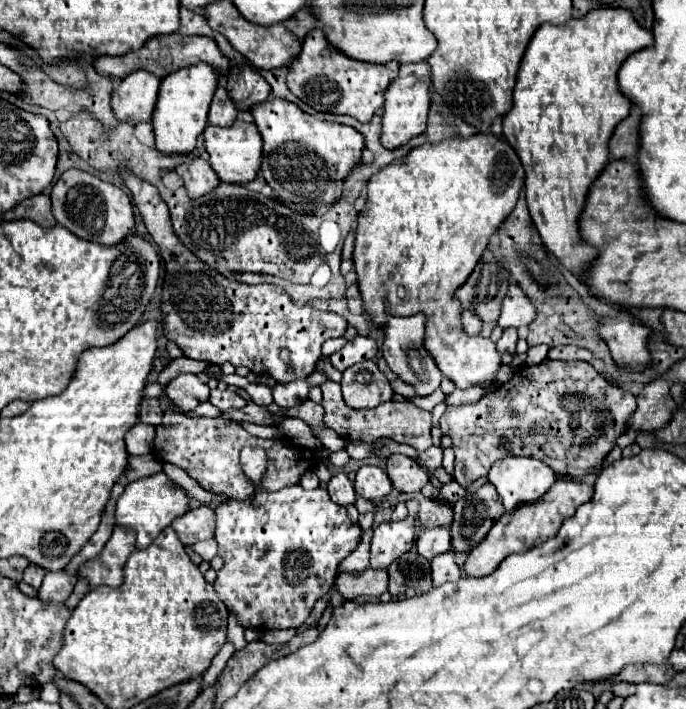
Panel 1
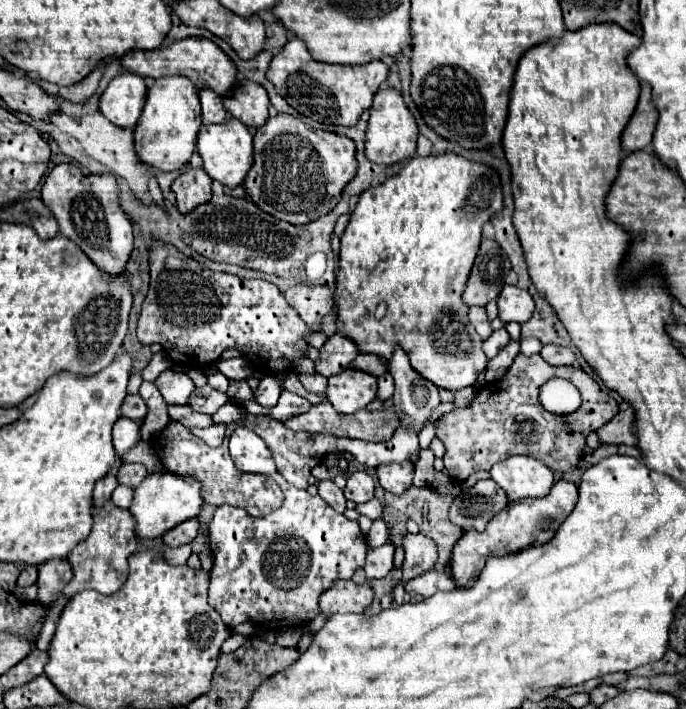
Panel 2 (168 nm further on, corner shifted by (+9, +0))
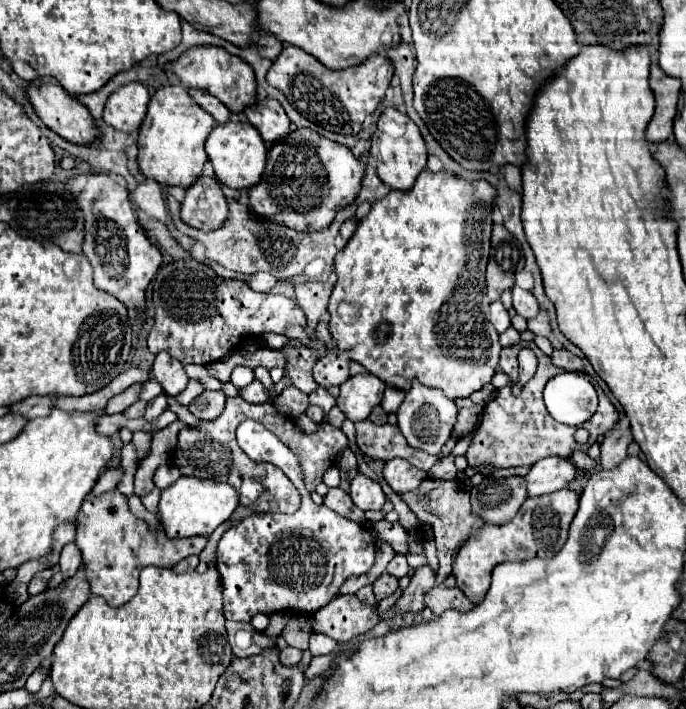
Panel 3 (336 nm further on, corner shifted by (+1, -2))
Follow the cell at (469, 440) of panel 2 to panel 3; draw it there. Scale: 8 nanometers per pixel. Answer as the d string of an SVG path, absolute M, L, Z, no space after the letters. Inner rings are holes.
M520 342L520 344L512 346L512 348L502 348L500 370L510 378L512 384L518 382L518 360L516 360L516 356L518 356L518 352L522 348L532 348L536 352L536 356L538 356L538 370L536 370L534 378L524 384L520 396L512 396L510 386L504 386L504 388L500 388L496 392L496 398L486 404L482 420L480 420L480 426L476 430L476 436L474 436L474 444L466 452L466 458L468 458L470 466L492 464L494 468L510 468L510 466L530 466L536 460L546 458L546 456L570 458L570 452L574 452L574 450L586 452L596 442L598 436L604 436L606 432L610 432L616 426L616 422L618 422L616 408L608 400L608 396L602 392L602 388L596 388L598 390L598 398L600 398L598 410L596 410L596 414L590 420L584 422L584 428L590 432L590 438L588 438L586 444L576 444L574 428L556 422L548 414L548 410L544 406L544 400L542 400L542 390L544 390L546 382L562 372L560 368L556 368L552 364L550 356L542 354L534 342Z

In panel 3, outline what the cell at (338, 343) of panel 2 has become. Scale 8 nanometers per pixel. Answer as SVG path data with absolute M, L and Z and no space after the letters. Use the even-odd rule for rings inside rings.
M334 348L326 356L322 356L314 366L314 380L320 388L340 386L344 380L348 380L348 352L340 352Z

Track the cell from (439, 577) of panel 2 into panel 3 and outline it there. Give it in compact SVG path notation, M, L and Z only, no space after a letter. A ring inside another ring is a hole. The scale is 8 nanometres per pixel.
M434 586L430 592L424 596L426 606L432 610L434 616L444 614L446 610L458 610L458 612L468 612L474 608L474 604L462 594L460 588L444 588L444 586Z

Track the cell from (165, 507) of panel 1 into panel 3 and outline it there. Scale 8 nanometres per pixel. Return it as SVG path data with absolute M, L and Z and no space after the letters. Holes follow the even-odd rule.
M182 476L178 478L176 484L162 490L158 514L170 538L192 538L192 536L210 536L220 524L230 520L236 506L238 506L238 492L230 484Z

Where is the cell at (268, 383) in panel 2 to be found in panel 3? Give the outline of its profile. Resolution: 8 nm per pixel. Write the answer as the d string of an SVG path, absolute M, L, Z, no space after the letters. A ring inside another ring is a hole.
M254 380L252 384L248 384L246 388L240 388L240 396L246 400L246 402L252 402L252 404L264 404L270 400L270 394L268 390L262 386L262 382Z

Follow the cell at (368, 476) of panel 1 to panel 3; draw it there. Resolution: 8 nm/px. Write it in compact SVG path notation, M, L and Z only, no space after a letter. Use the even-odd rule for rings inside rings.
M358 474L350 484L350 498L360 510L382 510L386 496L382 486L364 474Z

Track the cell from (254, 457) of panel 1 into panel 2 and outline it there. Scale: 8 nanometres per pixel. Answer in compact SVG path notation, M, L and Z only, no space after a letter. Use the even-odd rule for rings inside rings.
M238 426L230 436L230 456L240 472L246 474L262 474L272 478L284 492L284 504L264 518L254 518L246 514L246 510L234 506L218 506L212 520L210 520L210 548L214 556L214 566L210 572L210 588L208 588L208 602L210 606L222 616L222 622L228 628L234 628L240 622L254 622L254 624L268 624L276 628L290 628L298 624L308 624L318 616L318 598L328 584L342 578L352 578L356 568L364 566L366 558L366 538L358 528L358 522L348 520L344 514L330 508L318 494L312 496L306 490L300 490L278 474L270 450L264 440L250 428ZM302 554L308 554L308 566L302 570L298 568L298 560Z

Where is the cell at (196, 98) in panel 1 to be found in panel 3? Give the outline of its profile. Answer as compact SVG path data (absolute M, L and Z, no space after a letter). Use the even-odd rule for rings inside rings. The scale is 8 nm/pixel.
M164 86L154 92L148 102L148 114L140 126L138 150L140 150L140 172L156 180L160 186L180 186L190 188L198 176L202 176L202 166L208 160L204 152L204 142L214 130L216 122L208 112L204 112L182 86Z

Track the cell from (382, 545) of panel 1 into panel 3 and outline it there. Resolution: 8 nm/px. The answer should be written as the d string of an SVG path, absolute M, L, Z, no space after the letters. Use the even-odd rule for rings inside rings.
M394 556L392 562L388 564L388 572L396 578L404 578L408 574L408 564L406 564L406 556Z

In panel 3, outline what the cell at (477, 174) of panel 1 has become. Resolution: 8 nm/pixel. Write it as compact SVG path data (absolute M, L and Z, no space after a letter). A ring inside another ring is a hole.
M424 170L418 178L416 184L410 192L398 192L392 190L388 192L388 196L384 196L382 200L374 202L372 210L368 212L368 216L364 216L354 232L354 236L350 238L350 242L346 244L344 250L340 250L334 258L334 274L338 276L338 282L332 290L330 296L330 304L328 304L328 312L330 312L330 334L336 340L336 346L340 350L346 350L350 354L350 360L362 364L370 374L378 376L380 380L384 380L388 386L392 388L400 388L400 390L408 390L412 380L420 380L424 386L432 386L432 388L440 388L450 400L456 398L468 398L472 392L484 388L490 378L496 374L498 368L498 358L500 358L500 342L498 342L498 332L494 330L494 326L488 320L488 312L490 312L490 300L486 296L486 262L490 258L490 232L492 232L492 204L496 198L496 190L486 182L486 180L466 180L466 178L458 178L458 176L450 176L446 172L430 172Z

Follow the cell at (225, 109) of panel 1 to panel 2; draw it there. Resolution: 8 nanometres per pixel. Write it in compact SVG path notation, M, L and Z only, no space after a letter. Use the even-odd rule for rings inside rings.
M200 90L198 92L200 102L202 102L202 120L206 124L222 124L226 120L226 110L222 106L222 96L216 94L214 90Z

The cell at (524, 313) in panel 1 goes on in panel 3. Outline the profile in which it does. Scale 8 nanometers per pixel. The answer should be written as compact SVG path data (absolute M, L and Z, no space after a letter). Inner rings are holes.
M514 286L512 288L512 296L514 296L514 308L516 308L516 312L520 316L524 316L526 320L530 320L530 318L534 318L538 314L538 302L536 302L536 298L534 298L532 292Z

